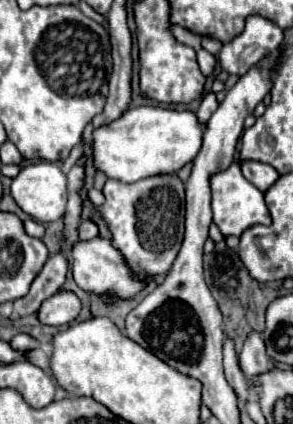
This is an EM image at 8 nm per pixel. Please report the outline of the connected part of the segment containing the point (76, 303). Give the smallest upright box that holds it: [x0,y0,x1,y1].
[39,291,81,327]

